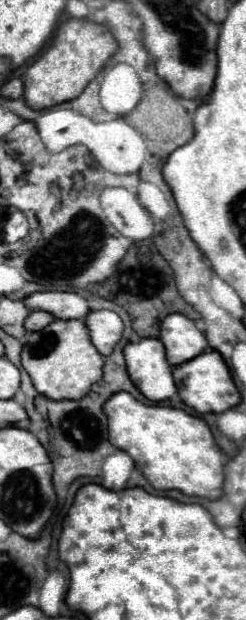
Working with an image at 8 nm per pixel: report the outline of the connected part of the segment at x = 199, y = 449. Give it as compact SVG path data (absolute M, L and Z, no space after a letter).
M127 391L109 395L105 415L109 419L109 441L133 457L135 467L157 491L179 489L185 495L207 499L221 495L225 459L201 417L175 407L145 405Z

